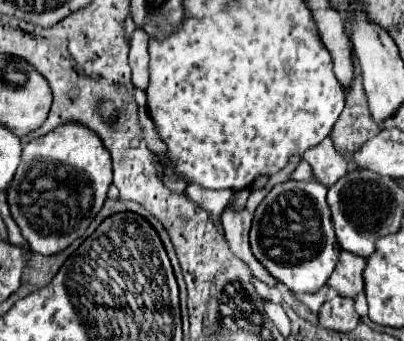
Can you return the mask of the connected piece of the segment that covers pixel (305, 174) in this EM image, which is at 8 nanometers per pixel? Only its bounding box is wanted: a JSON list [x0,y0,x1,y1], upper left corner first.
[291,160,313,182]

